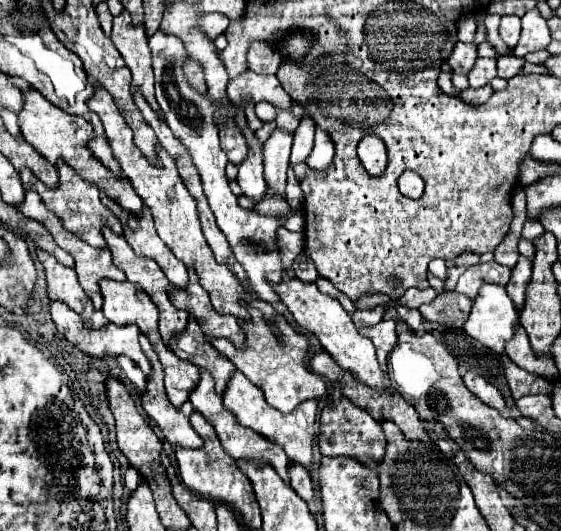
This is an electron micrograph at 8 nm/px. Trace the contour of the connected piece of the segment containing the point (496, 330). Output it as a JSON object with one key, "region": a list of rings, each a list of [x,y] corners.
{"region":[[[482,285],[472,301],[464,331],[480,341],[484,347],[502,353],[506,341],[514,337],[514,323],[518,319],[516,307],[500,285]]]}

